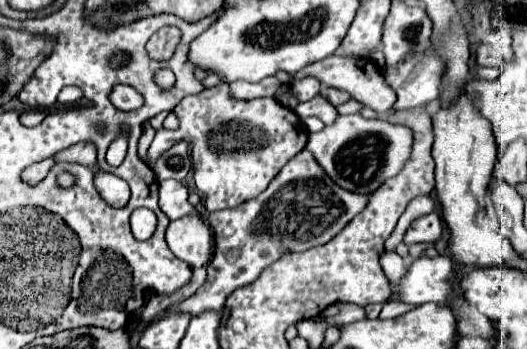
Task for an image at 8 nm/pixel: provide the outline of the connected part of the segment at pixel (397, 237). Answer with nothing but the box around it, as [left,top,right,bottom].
[389,195,435,251]

